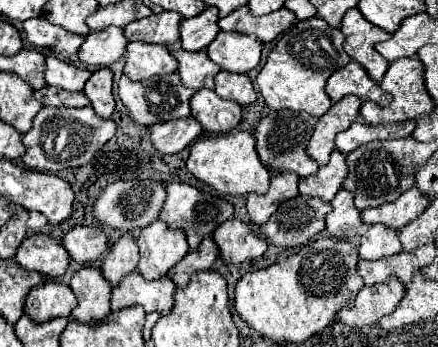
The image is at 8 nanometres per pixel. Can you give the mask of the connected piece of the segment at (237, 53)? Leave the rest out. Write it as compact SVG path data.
M220 30L218 36L208 44L206 52L222 70L246 74L258 66L262 42L250 34Z

